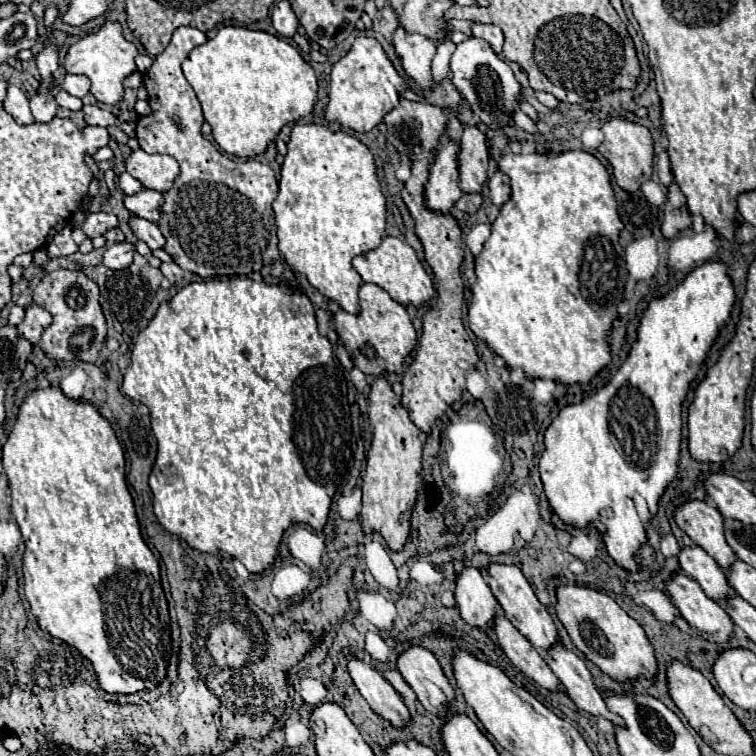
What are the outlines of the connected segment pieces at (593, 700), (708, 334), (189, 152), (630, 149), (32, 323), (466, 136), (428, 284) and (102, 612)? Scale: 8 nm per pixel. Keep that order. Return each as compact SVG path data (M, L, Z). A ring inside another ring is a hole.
M559 642L551 650L547 650L545 662L553 670L553 674L561 680L561 684L565 686L569 698L577 704L577 708L585 710L591 716L601 716L615 726L625 726L619 716L609 712L601 690L595 686L593 676L581 658L577 658Z
M707 262L695 268L673 292L653 300L647 306L637 330L637 340L613 380L595 396L585 398L581 404L565 406L545 430L545 452L539 458L539 474L549 506L565 524L573 528L583 530L595 526L605 542L607 554L623 570L639 570L635 554L647 542L647 522L639 518L633 496L641 494L647 502L649 514L657 514L659 498L677 474L683 400L687 396L689 384L705 364L719 330L729 322L733 304L735 290L723 262Z
M179 26L173 32L173 38L169 46L153 60L153 66L143 74L143 84L149 92L149 106L153 108L151 116L141 116L137 120L137 140L145 152L157 152L157 154L169 154L173 156L179 166L181 174L175 180L173 188L163 194L165 204L161 210L161 222L159 228L167 240L165 252L171 254L171 258L183 268L189 270L197 276L211 278L211 276L247 276L253 272L259 272L265 264L265 260L275 262L279 260L279 250L277 250L277 236L275 236L275 214L271 208L271 202L277 198L279 186L275 172L257 162L257 160L233 160L227 154L219 152L209 140L201 136L201 124L203 112L201 104L191 88L191 84L185 80L181 72L181 62L187 58L187 54L203 44L207 36L191 26ZM173 116L181 118L181 128L173 124Z
M613 118L605 122L601 130L605 134L605 140L599 146L599 154L607 158L607 162L611 164L617 186L623 188L625 192L637 192L641 182L649 180L653 172L653 140L649 130L641 124L635 124L623 118Z
M31 304L31 306L27 308L27 312L25 312L25 320L17 326L17 332L19 332L21 338L29 340L29 342L35 346L35 344L41 340L43 330L45 330L51 322L53 322L53 318L51 318L51 314L49 314L47 310L43 310L43 308Z
M465 126L463 130L463 136L459 140L457 168L459 168L461 192L463 194L481 192L483 184L487 182L489 154L487 154L485 134L479 132L475 126Z
M385 236L383 242L375 250L371 250L367 254L361 254L361 256L355 256L353 258L353 268L359 272L363 282L377 284L401 306L423 308L435 296L435 288L433 288L433 282L431 282L427 270L419 262L415 250L407 242L403 242L401 238Z
M41 388L31 392L23 406L19 408L19 416L15 422L13 432L7 438L7 444L3 446L3 468L9 478L11 488L11 512L17 520L17 526L23 534L25 552L23 552L23 574L25 574L25 598L31 606L31 612L39 624L39 628L53 638L59 638L67 642L69 646L77 648L83 658L87 658L97 674L97 684L101 690L109 694L135 694L141 690L147 690L147 682L159 684L167 676L167 666L171 658L171 620L169 620L169 608L167 598L161 588L161 572L159 562L149 550L149 546L141 538L133 498L129 494L127 482L125 482L125 456L121 450L119 440L115 438L113 428L109 422L97 412L97 408L89 402L75 402L61 394L59 388Z

